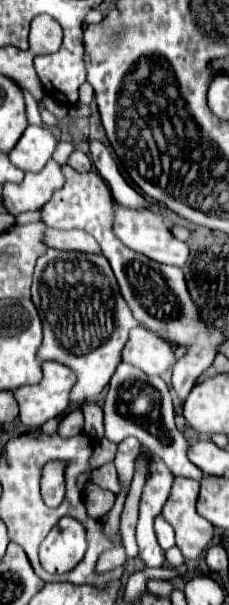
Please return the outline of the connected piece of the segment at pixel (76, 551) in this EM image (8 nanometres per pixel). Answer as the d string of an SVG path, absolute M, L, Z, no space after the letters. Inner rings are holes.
M63 517L39 547L41 565L49 573L67 573L83 559L85 549L87 539L83 525L77 519Z

